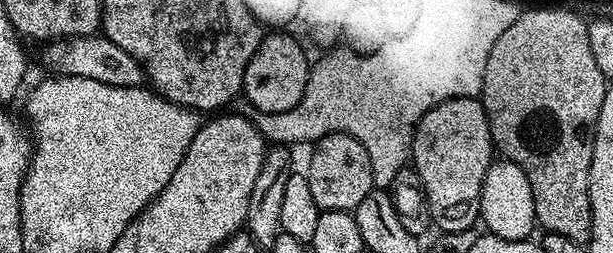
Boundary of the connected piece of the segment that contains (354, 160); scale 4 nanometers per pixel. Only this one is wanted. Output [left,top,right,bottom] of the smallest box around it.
[305,134,375,211]

